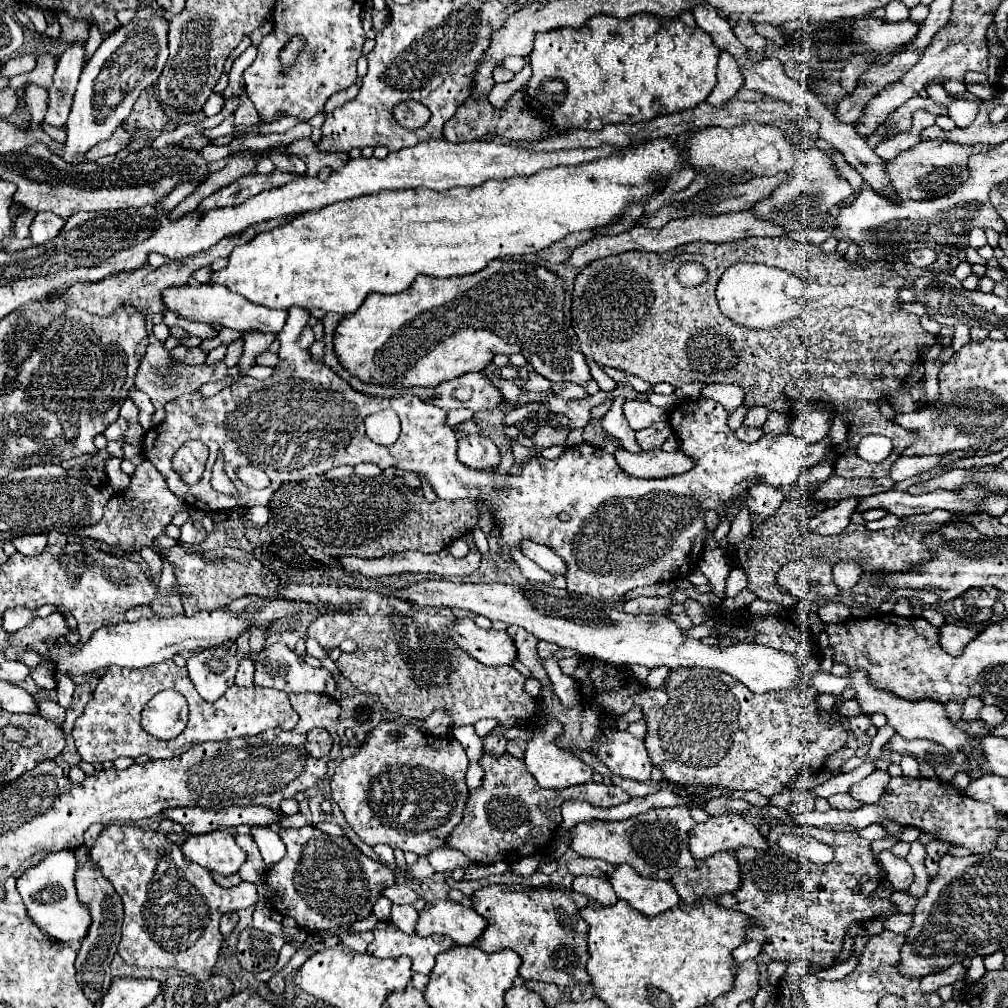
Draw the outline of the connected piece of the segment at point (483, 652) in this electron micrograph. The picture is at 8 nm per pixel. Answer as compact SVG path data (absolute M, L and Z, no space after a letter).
M456 618L448 634L452 634L452 642L486 666L502 666L516 660L516 646L504 630L484 630L472 618Z

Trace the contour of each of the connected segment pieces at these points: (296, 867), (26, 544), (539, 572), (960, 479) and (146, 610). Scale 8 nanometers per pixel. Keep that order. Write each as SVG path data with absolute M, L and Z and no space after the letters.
M316 826L280 828L278 834L288 852L266 874L268 906L280 914L292 914L306 932L324 932L364 920L370 916L380 890L396 880L386 864L364 856L348 838L328 836Z
M28 534L28 536L20 536L20 538L12 540L16 550L20 554L26 554L26 556L40 554L46 548L46 542L48 542L46 534Z
M520 550L511 551L511 555L519 566L523 575L531 582L548 583L555 577L547 571L544 571L535 562L525 556Z
M976 468L951 470L934 479L912 485L909 488L909 493L912 495L920 495L937 489L959 490L964 485L965 478L971 475L974 470Z
M136 606L136 608L132 608L132 610L128 610L128 612L126 612L126 620L130 620L130 622L140 620L140 618L144 618L144 616L154 618L156 614L154 614L154 610L152 610L150 606Z

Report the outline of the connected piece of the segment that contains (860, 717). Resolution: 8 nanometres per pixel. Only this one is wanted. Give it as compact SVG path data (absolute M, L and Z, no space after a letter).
M856 714L856 716L852 716L852 718L848 720L848 726L850 726L850 730L854 732L854 736L860 738L860 736L864 736L864 732L872 726L872 724L870 724L870 716L866 716L866 714Z

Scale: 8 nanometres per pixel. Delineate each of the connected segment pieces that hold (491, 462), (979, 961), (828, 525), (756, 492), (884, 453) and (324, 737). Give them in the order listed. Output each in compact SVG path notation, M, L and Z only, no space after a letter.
M464 434L458 438L458 458L462 464L478 470L492 470L500 464L496 444L482 434Z
M976 956L976 958L972 958L972 964L970 964L968 974L966 974L966 982L974 982L974 980L978 980L984 972L986 972L986 968L984 968L984 956Z
M846 498L844 502L838 502L836 506L826 508L818 516L814 516L810 520L802 520L800 528L812 530L822 536L840 534L850 524L850 514L856 510L856 502L858 502L858 498Z
M762 482L752 486L752 490L748 490L746 494L746 506L750 508L750 512L756 512L760 520L772 516L772 512L782 504L782 500L784 500L784 494L780 488L774 488Z
M881 435L864 437L858 447L857 454L871 463L879 463L892 453L893 447L889 438Z
M310 730L308 732L308 738L306 738L306 750L308 754L312 754L314 758L324 758L328 756L332 748L332 736L326 732L326 730Z

